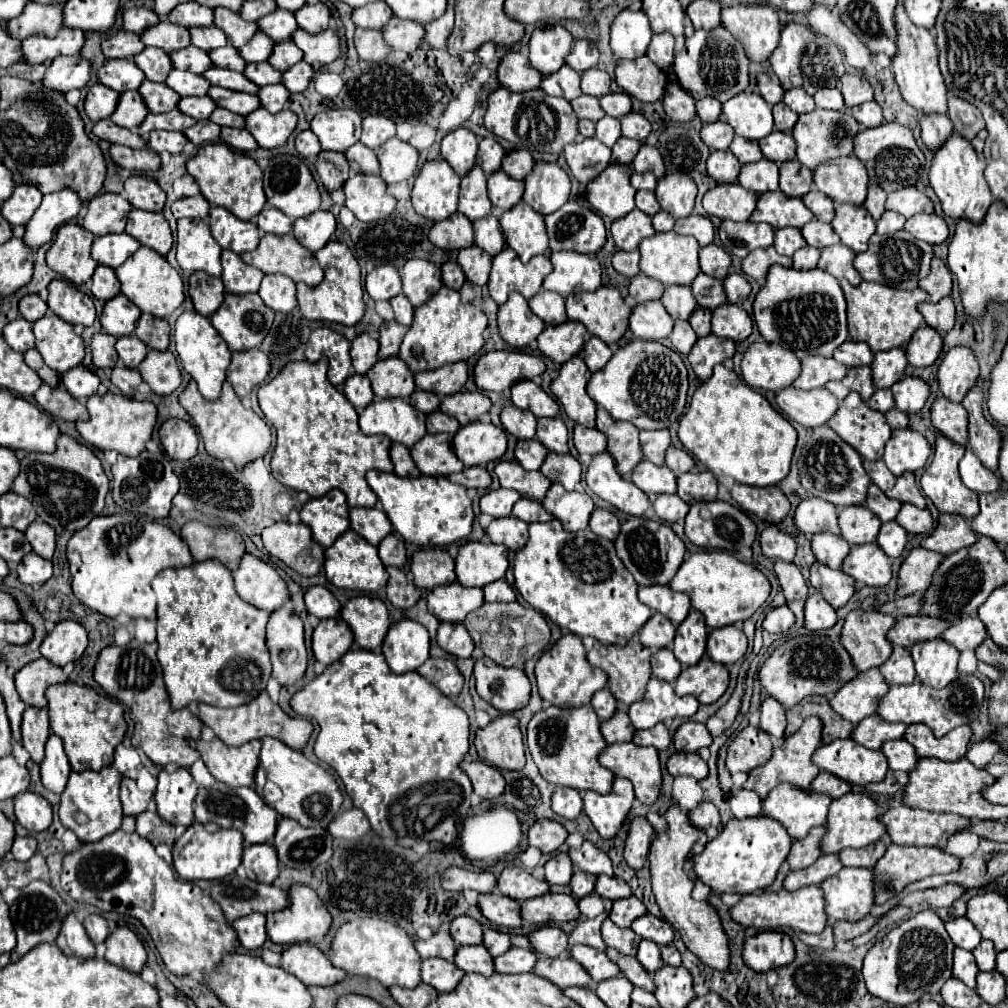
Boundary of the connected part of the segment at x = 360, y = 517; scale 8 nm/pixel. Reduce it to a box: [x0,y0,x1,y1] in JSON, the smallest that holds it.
[349,507,391,545]

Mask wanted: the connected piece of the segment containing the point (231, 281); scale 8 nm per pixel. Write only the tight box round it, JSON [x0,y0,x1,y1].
[221,251,263,295]

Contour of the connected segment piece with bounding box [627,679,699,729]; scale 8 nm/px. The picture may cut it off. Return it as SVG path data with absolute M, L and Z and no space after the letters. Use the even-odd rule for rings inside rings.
M651 679L647 693L641 701L629 707L629 717L635 729L649 729L667 717L691 717L699 709L699 701L691 695L685 699L677 697L667 681Z

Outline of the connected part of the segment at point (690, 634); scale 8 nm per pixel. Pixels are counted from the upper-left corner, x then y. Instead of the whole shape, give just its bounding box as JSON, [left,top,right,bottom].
[675,611,707,667]

